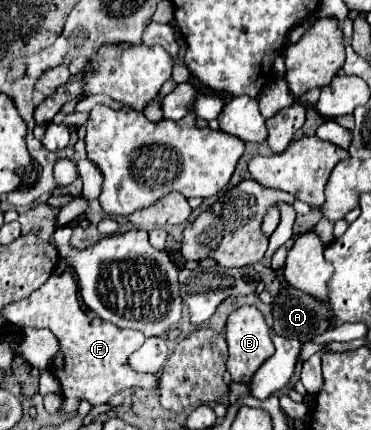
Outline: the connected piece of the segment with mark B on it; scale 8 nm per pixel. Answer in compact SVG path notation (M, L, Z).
M242 305L236 309L226 323L226 343L228 343L228 361L226 369L236 383L250 383L256 369L274 353L274 345L270 339L270 327L266 325L262 313L254 305Z

